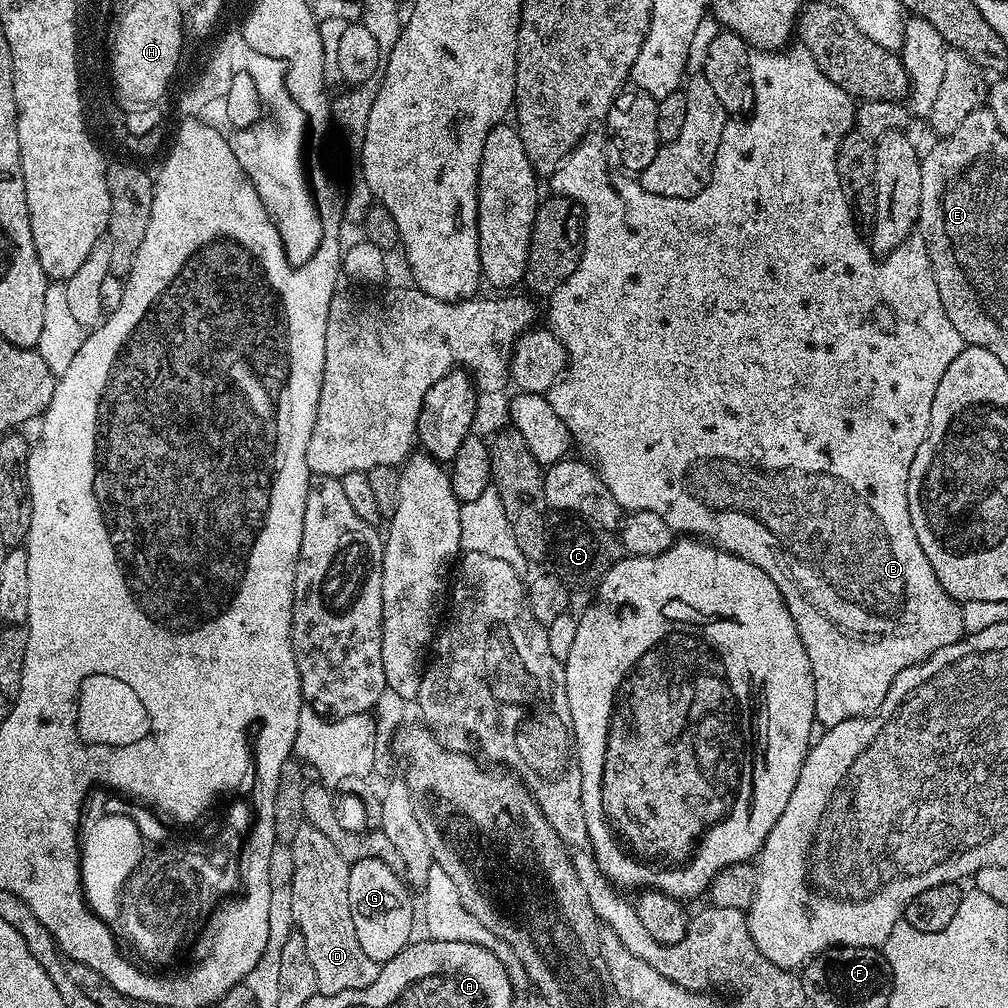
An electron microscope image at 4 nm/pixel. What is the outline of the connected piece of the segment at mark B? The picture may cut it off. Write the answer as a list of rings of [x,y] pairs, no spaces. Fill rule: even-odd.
[[[792,46],[787,50],[771,52],[768,56],[756,56],[753,51],[749,51],[748,61],[752,67],[752,85],[756,95],[756,105],[753,106],[747,119],[740,118],[740,136],[723,136],[724,144],[718,142],[718,154],[712,167],[712,179],[708,181],[708,185],[699,194],[691,196],[688,200],[666,196],[666,242],[652,242],[650,232],[648,232],[648,236],[622,236],[624,228],[620,226],[620,222],[598,224],[596,226],[598,230],[582,232],[583,251],[580,253],[577,269],[550,296],[552,305],[548,308],[547,327],[563,342],[564,348],[568,352],[568,367],[564,375],[557,380],[556,385],[546,395],[550,406],[554,406],[554,414],[558,414],[558,418],[562,418],[562,422],[566,422],[568,433],[572,436],[573,441],[577,445],[581,444],[588,451],[589,457],[587,456],[587,459],[594,465],[600,479],[610,490],[610,494],[614,494],[614,498],[620,503],[621,509],[628,512],[650,510],[654,514],[658,514],[658,518],[665,520],[677,533],[695,534],[725,552],[733,552],[735,556],[741,556],[746,562],[756,564],[758,570],[765,572],[774,582],[774,586],[778,586],[778,590],[794,618],[796,629],[802,638],[802,646],[806,646],[806,654],[810,658],[812,677],[814,678],[816,724],[820,726],[824,724],[823,727],[829,729],[847,720],[859,720],[877,712],[882,706],[894,678],[898,678],[898,674],[902,674],[902,670],[915,664],[924,663],[929,656],[954,642],[958,642],[965,635],[962,626],[961,605],[953,600],[950,594],[944,592],[943,586],[938,582],[938,578],[930,566],[930,558],[926,558],[926,550],[922,550],[922,542],[918,542],[918,534],[914,534],[914,522],[910,522],[910,506],[908,505],[908,471],[914,462],[914,454],[918,454],[918,446],[922,446],[928,433],[934,390],[938,390],[938,382],[942,382],[942,374],[946,374],[946,366],[950,366],[950,362],[954,362],[954,358],[958,358],[958,354],[966,345],[964,339],[958,334],[958,330],[954,330],[950,318],[946,318],[946,310],[942,306],[938,286],[934,282],[932,263],[928,257],[924,241],[920,239],[919,235],[909,236],[896,249],[879,260],[866,243],[865,237],[863,240],[856,233],[856,224],[852,221],[854,212],[847,198],[844,197],[836,169],[838,142],[854,128],[856,104],[853,97],[849,96],[846,90],[842,90],[834,82],[830,82],[830,78],[826,78],[826,74],[822,74],[820,67],[812,60],[811,54],[802,46]],[[780,132],[784,132],[784,136],[788,136],[788,140],[784,140],[784,148],[788,148],[788,152],[780,152]],[[684,487],[693,488],[696,493],[684,492]]]

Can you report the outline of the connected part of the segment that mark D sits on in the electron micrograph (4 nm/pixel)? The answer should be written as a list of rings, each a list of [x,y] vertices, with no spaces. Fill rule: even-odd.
[[[305,822],[298,830],[297,840],[290,845],[292,851],[292,918],[295,927],[302,934],[306,942],[306,954],[310,954],[310,963],[314,966],[314,975],[318,978],[319,995],[333,996],[350,990],[362,990],[378,978],[381,965],[358,943],[358,934],[354,934],[354,918],[350,914],[348,901],[349,861],[345,860],[335,842],[329,836],[324,836],[322,830],[313,828]]]

